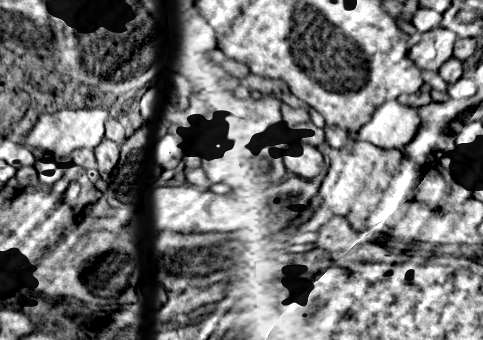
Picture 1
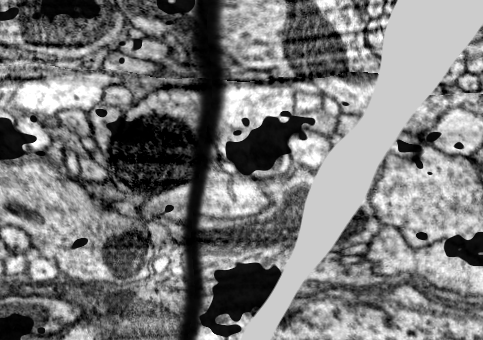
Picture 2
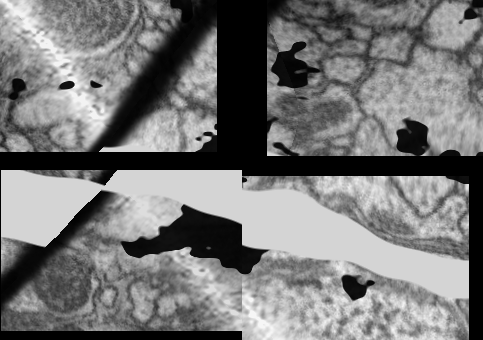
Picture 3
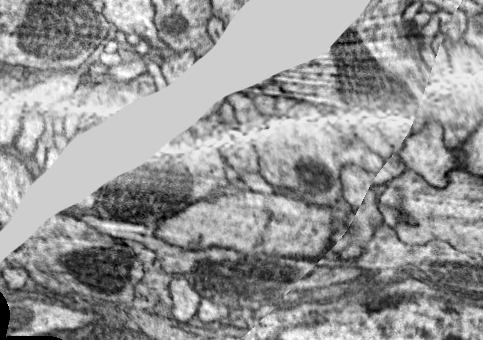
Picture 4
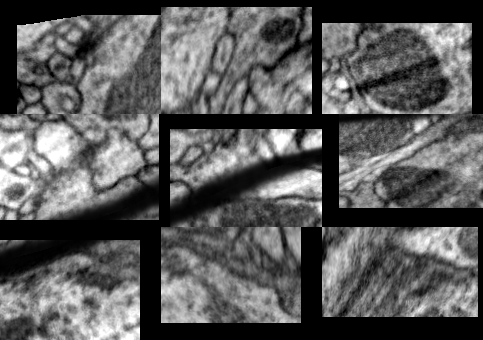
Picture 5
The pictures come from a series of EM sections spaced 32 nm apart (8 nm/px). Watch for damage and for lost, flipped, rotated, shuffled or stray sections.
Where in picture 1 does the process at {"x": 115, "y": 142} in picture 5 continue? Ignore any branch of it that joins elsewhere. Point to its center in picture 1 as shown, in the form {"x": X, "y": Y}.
{"x": 336, "y": 139}

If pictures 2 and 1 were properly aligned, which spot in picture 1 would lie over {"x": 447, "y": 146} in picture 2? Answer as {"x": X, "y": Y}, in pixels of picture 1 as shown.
{"x": 382, "y": 141}

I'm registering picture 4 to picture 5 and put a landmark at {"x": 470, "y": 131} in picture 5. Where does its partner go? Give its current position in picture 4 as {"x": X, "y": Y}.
{"x": 8, "y": 177}

